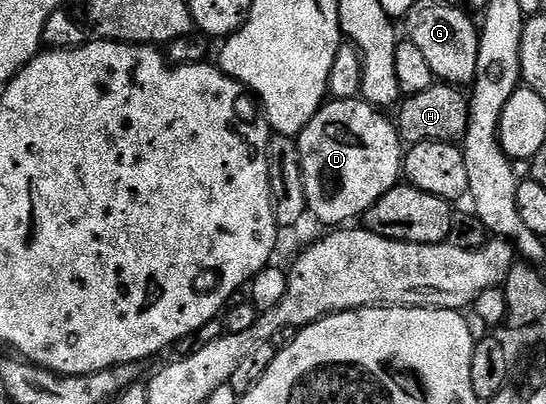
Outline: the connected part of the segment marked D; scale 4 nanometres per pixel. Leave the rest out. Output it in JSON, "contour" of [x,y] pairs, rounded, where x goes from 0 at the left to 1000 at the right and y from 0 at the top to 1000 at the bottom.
{"contour":[[[656,240],[652,245],[610,245],[597,252],[577,280],[577,290],[570,290],[570,300],[553,319],[549,334],[542,337],[544,366],[548,369],[548,399],[555,418],[555,468],[562,478],[562,507],[566,510],[564,530],[575,532],[588,552],[597,552],[597,564],[617,567],[626,557],[639,557],[645,542],[659,545],[670,522],[679,517],[679,507],[687,507],[687,498],[694,498],[694,488],[701,488],[701,478],[709,478],[720,463],[729,460],[738,443],[738,356],[733,334],[727,329],[725,302],[718,292],[712,295],[703,272],[687,267],[679,257],[668,252],[667,245]]]}

